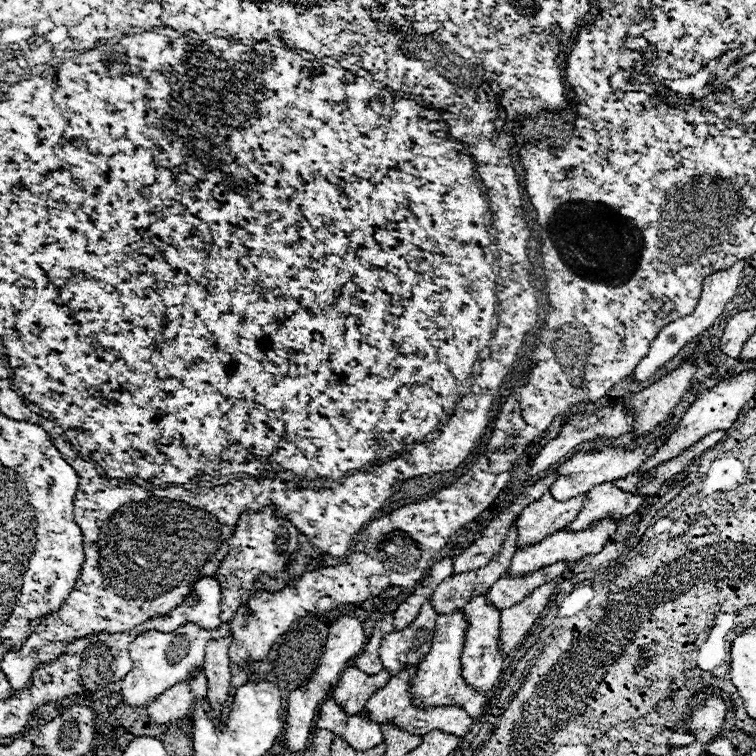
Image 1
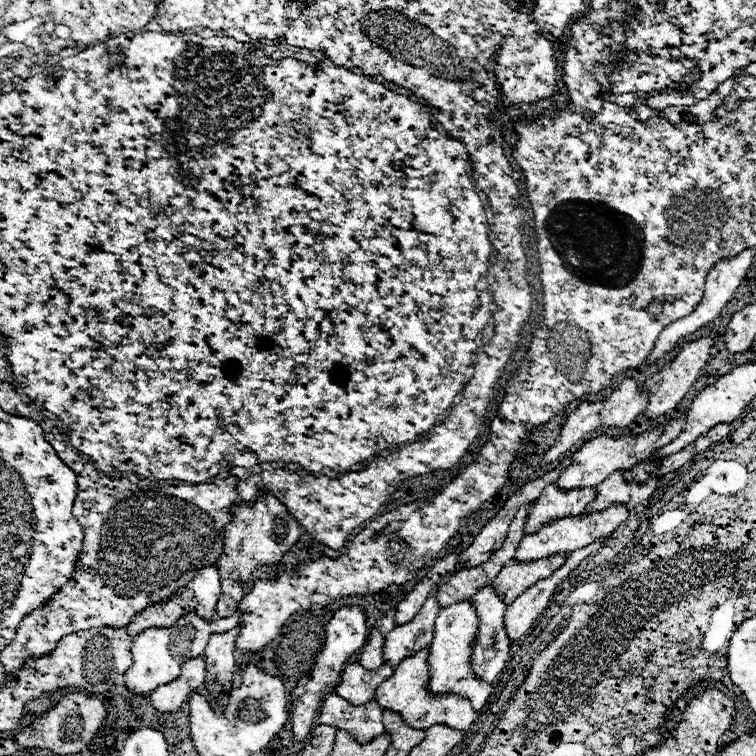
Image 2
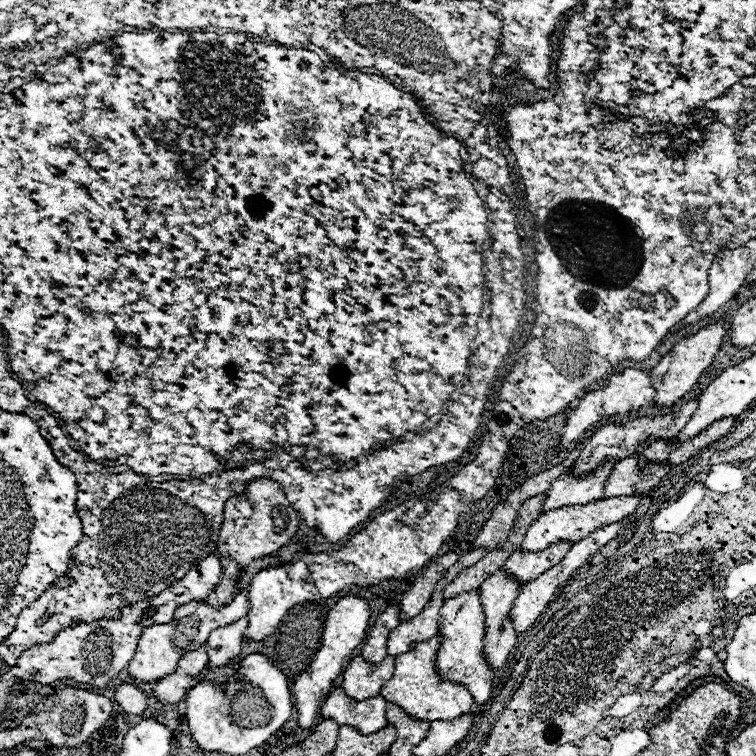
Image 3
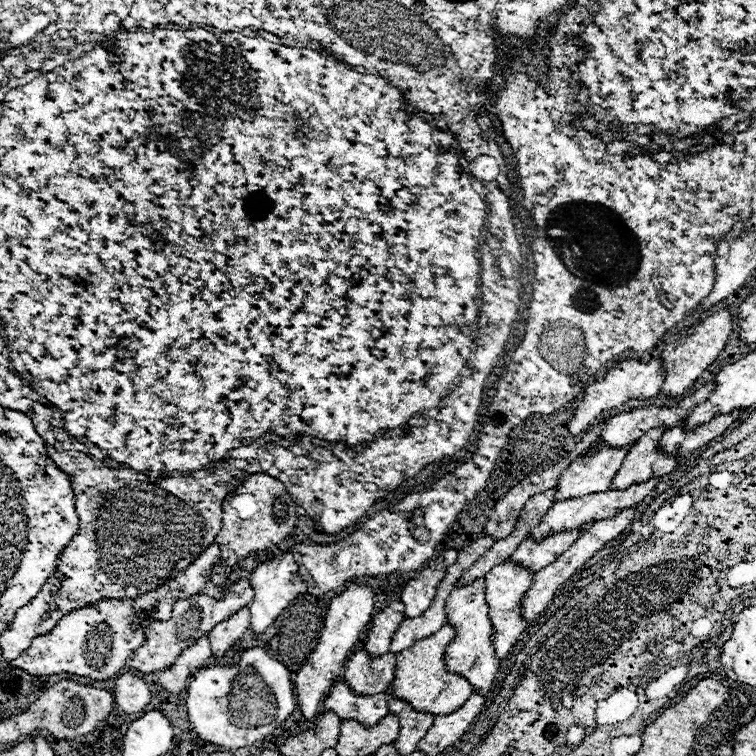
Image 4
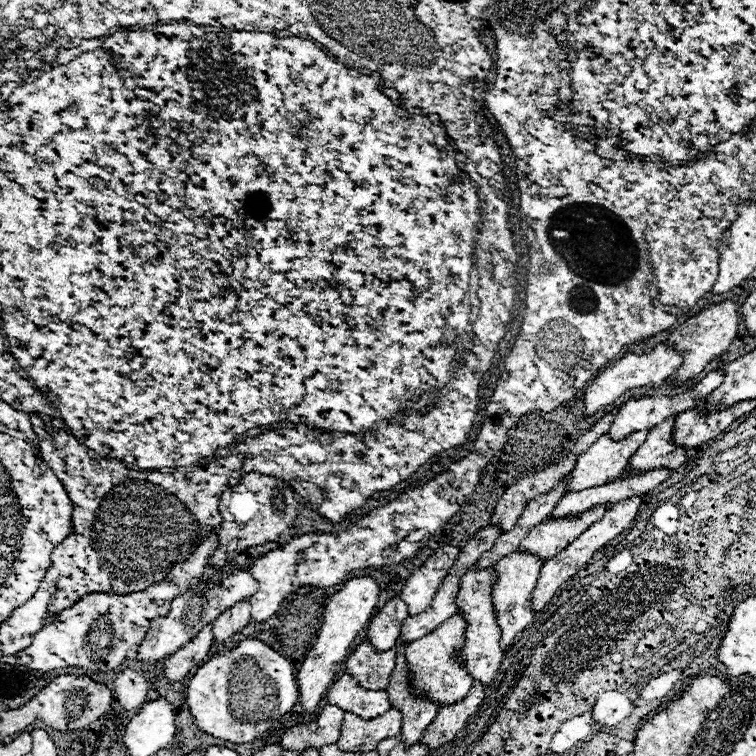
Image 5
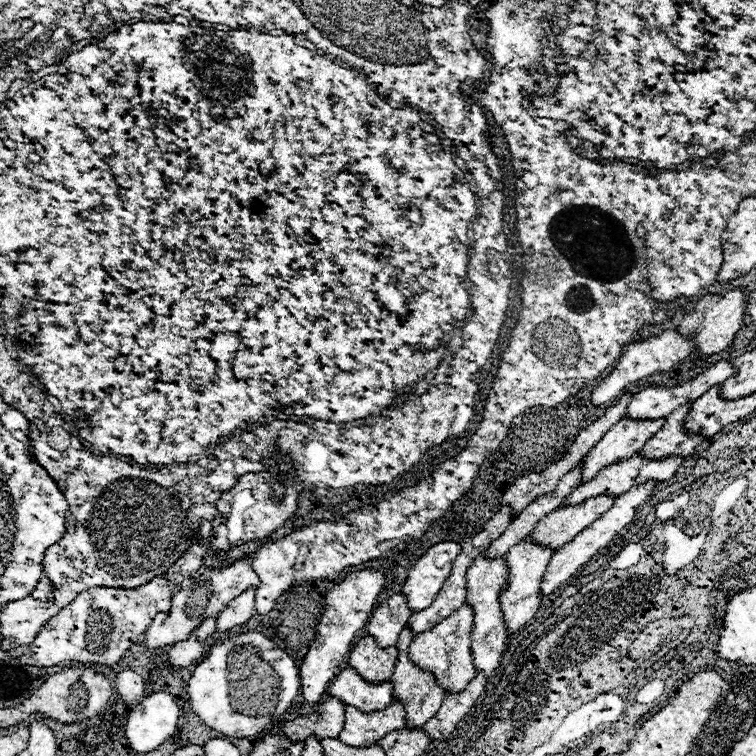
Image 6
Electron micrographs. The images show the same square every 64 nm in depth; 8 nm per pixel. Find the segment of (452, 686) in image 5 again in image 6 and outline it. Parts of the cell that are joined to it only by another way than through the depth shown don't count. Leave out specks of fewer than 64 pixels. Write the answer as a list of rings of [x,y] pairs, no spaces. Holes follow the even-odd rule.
[[[462,604],[454,614],[450,614],[446,620],[442,620],[438,626],[420,632],[414,636],[410,644],[410,660],[416,662],[420,668],[428,668],[436,674],[438,684],[444,690],[460,692],[464,686],[474,678],[476,668],[474,668],[474,658],[472,658],[472,648],[470,648],[470,632],[472,632],[472,622],[474,622],[474,610],[468,604]]]

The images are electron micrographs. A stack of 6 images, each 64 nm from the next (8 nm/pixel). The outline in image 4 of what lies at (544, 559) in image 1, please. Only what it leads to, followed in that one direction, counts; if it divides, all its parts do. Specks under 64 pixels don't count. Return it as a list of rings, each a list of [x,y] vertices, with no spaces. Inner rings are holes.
[[[654,478],[654,480],[646,480],[642,484],[632,484],[630,488],[626,490],[606,490],[606,492],[592,492],[590,496],[582,496],[580,500],[562,500],[562,502],[556,502],[554,508],[550,508],[544,516],[542,516],[542,522],[538,526],[534,526],[530,530],[530,534],[540,540],[542,536],[550,534],[550,532],[560,532],[560,530],[566,530],[566,528],[580,528],[580,526],[586,526],[586,524],[594,524],[598,520],[604,520],[604,518],[610,518],[614,516],[616,512],[620,512],[622,508],[626,506],[632,506],[632,504],[640,504],[648,492],[652,492],[656,488],[656,484],[660,482],[662,478]]]

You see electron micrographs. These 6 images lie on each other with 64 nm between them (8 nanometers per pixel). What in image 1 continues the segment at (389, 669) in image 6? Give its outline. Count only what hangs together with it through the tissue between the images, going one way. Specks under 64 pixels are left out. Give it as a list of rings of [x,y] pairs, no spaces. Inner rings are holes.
[[[348,666],[346,672],[342,672],[342,680],[336,684],[332,698],[346,708],[348,714],[360,712],[366,706],[366,700],[382,688],[390,680],[390,672],[382,668],[382,672],[370,676],[356,666]]]

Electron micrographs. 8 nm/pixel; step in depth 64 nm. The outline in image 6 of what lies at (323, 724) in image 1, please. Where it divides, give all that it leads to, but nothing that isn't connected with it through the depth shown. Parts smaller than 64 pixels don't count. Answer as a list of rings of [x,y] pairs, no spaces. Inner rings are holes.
[[[348,666],[330,684],[330,694],[362,712],[374,712],[386,708],[392,702],[392,682],[388,680],[382,684],[370,684],[360,678],[356,668]]]

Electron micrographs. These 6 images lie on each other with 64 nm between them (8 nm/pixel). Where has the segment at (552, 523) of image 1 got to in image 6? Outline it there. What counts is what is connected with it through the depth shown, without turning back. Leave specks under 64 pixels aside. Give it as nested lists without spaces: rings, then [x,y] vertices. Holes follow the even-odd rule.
[[[630,418],[620,420],[584,456],[584,460],[582,460],[584,462],[582,482],[594,478],[594,474],[600,468],[638,452],[646,444],[646,440],[650,440],[650,436],[654,436],[654,432],[658,432],[662,428],[664,420],[666,418],[662,418],[662,420],[630,420]]]

